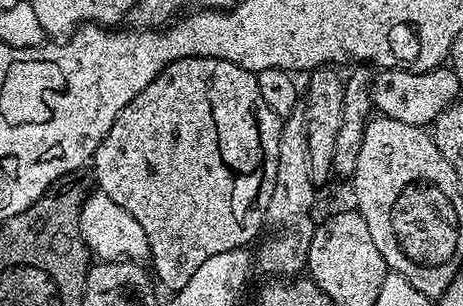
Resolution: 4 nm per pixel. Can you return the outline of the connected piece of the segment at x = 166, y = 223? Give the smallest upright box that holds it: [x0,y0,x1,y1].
[93,56,283,290]

